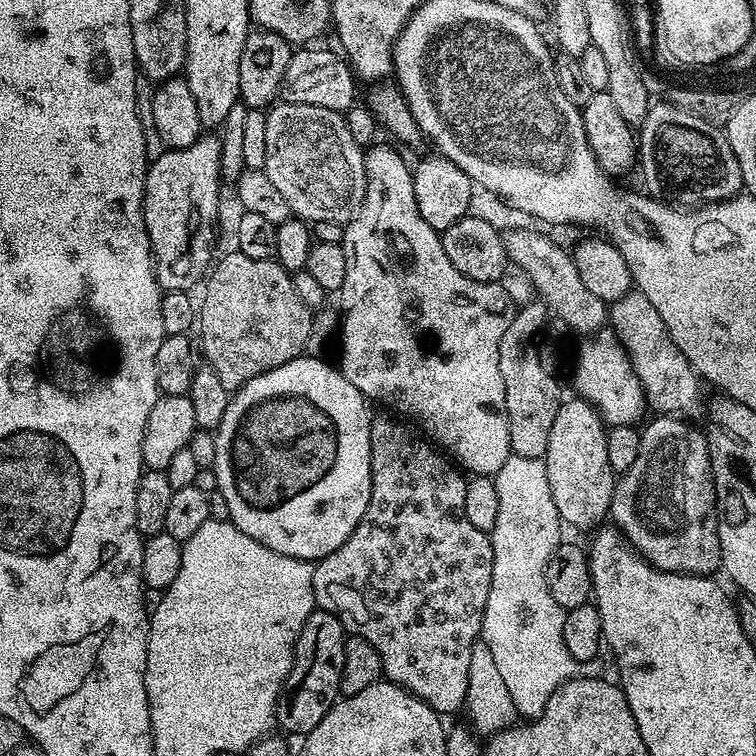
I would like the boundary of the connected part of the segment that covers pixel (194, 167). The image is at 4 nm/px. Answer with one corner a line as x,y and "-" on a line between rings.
204,134
185,148
169,148
151,161
144,176
142,222
150,238
156,283
164,292
186,292
194,283
203,281
214,264
214,256
204,252
216,244
216,215
220,212
220,159
222,146
219,135

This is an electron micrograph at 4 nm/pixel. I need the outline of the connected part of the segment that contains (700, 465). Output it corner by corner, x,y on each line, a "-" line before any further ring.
657,415
652,419
656,420
649,419
643,425
634,466
616,481
611,523
655,568
664,572
689,572
692,576
712,576
721,571
722,550
707,435
692,425
695,423
679,415

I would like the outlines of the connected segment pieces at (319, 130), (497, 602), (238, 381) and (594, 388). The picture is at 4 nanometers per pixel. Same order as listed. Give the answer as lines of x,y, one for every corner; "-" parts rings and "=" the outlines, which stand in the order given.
283,102
267,109
266,162
262,170
293,213
305,222
345,225
356,215
366,194
364,153
339,112
=
509,455
508,461
496,471
494,479
498,490
498,522
494,522
494,530
490,534
494,562
490,594
484,611
482,639
490,648
495,665
506,682
517,717
531,722
540,717
542,710
546,710
546,702
550,702
552,695
564,683
585,675
586,665
570,658
570,650
566,650
566,641
562,639
565,609
554,602
546,586
546,562
550,562
550,554
554,554
556,547
562,543
562,521
558,506
554,506
554,494
550,494
550,482
543,459
=
231,250
224,257
215,261
214,267
211,269
210,275
207,277
206,286
206,302
203,303
202,308
198,311
198,332
200,328
200,344
204,347
203,358
206,364
217,372
217,376
222,386
225,387
229,394
241,388
246,382
250,382
250,378
254,378
258,374
262,374
271,368
277,368
287,362
287,360
295,360
297,356
305,355
308,344
308,339
313,339
314,336
314,316
308,307
302,302
302,298
298,298
298,290
294,290
292,285
292,276
289,269
284,268
275,259
259,260
258,258
246,258
246,254
242,254
238,250
=
601,330
581,340
584,341
576,352
576,365
572,368
572,384
576,387
575,395
591,405
605,425
639,425
646,416
644,390
615,332

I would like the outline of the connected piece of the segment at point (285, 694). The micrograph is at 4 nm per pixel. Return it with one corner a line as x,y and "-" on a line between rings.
314,610
310,618
302,626
302,630
296,636
296,649
292,655
292,665
288,676
280,688
280,697
276,700
276,724
284,727
288,732
300,732
307,734
322,722
322,718
331,710
340,696
340,675
342,674
342,662
344,661
344,641
346,633
342,622
329,612

